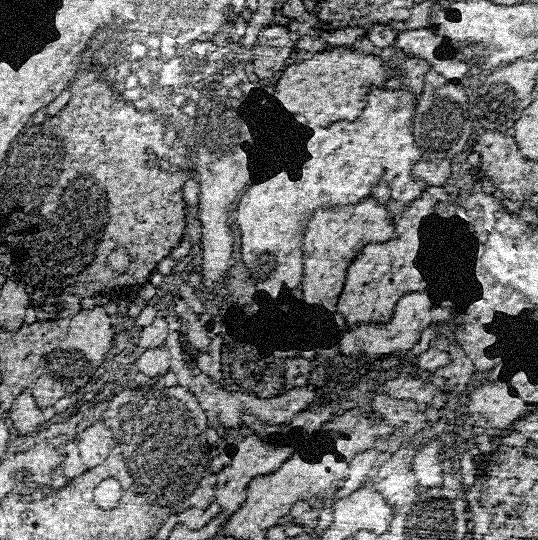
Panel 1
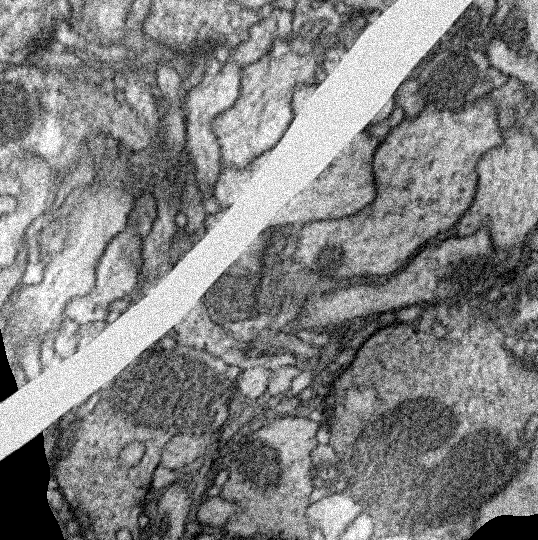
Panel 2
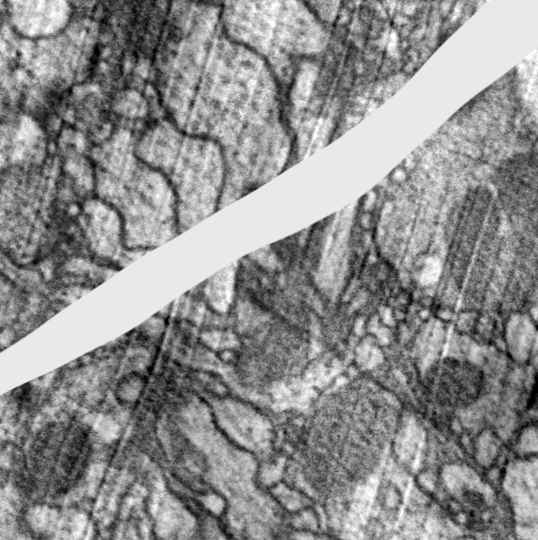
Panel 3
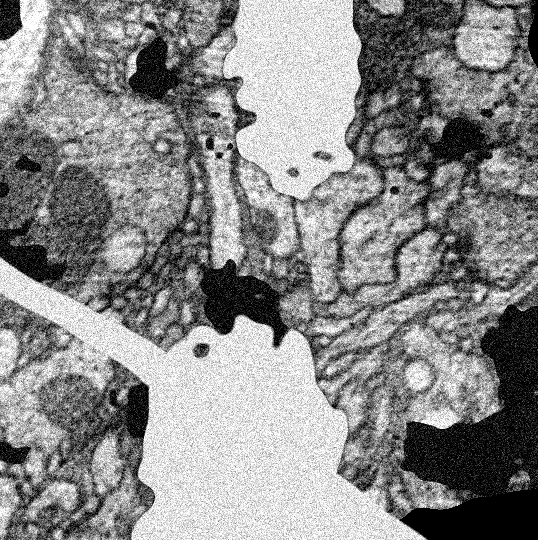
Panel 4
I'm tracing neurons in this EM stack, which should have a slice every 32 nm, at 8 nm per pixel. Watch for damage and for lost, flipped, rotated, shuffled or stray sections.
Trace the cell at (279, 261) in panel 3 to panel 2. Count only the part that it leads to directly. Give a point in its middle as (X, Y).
(424, 171)

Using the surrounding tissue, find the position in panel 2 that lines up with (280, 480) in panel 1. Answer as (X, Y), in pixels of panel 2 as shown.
(86, 259)

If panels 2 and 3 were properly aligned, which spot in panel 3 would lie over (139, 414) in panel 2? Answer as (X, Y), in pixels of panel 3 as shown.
(354, 474)

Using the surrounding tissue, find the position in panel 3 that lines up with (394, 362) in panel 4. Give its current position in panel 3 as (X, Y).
(157, 378)

